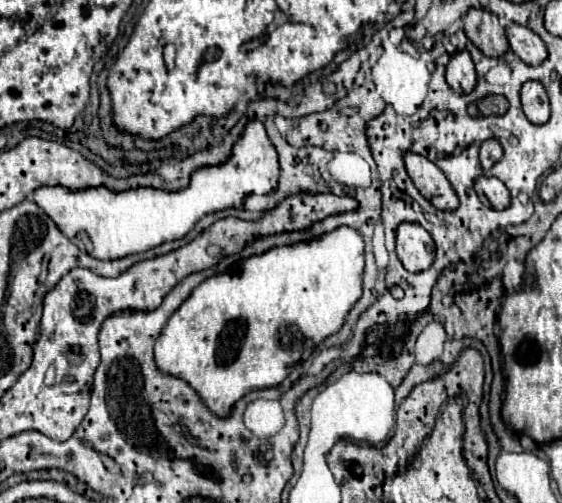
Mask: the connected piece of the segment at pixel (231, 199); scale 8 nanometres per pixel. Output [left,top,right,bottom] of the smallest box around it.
[35,121,279,261]

